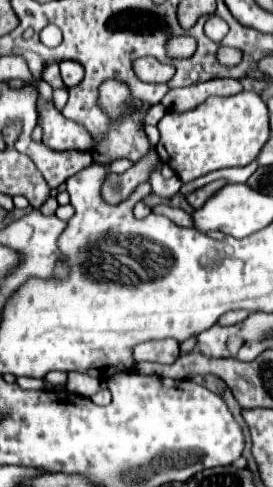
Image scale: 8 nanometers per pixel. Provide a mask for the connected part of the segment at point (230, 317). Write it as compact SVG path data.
M232 310L232 312L226 312L224 316L220 316L220 324L222 326L230 326L230 324L238 324L238 322L242 322L246 316L248 316L250 312L244 312L244 310Z

